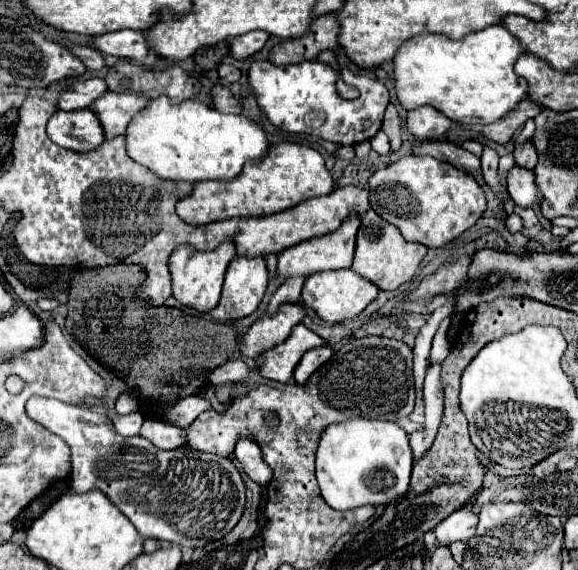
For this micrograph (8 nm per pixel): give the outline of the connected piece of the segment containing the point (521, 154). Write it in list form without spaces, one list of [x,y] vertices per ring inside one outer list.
[[[527,141],[523,147],[515,147],[513,155],[515,155],[515,163],[519,167],[533,169],[537,165],[537,153],[535,153],[535,147],[533,147],[531,141]]]

